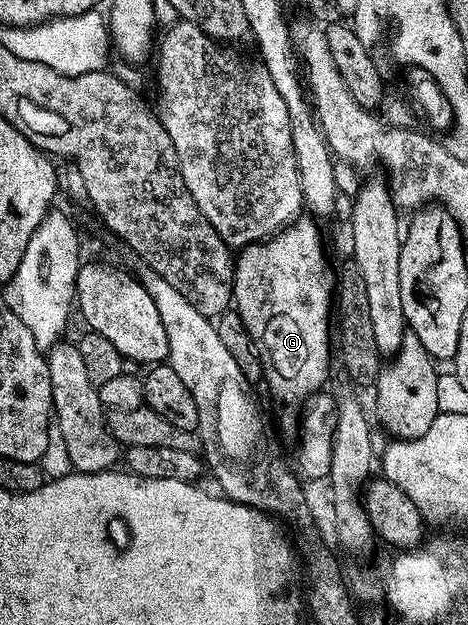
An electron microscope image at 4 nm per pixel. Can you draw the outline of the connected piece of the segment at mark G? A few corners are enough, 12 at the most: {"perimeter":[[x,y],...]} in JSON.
{"perimeter":[[299,216],[241,247],[234,300],[264,386],[301,407],[330,374],[336,278]]}

